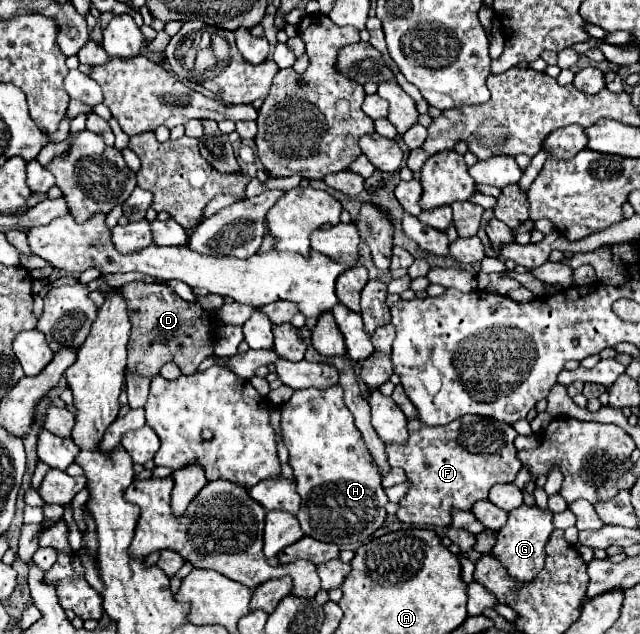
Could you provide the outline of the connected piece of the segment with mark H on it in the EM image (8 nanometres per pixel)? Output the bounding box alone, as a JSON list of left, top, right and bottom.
[281,386,387,546]

